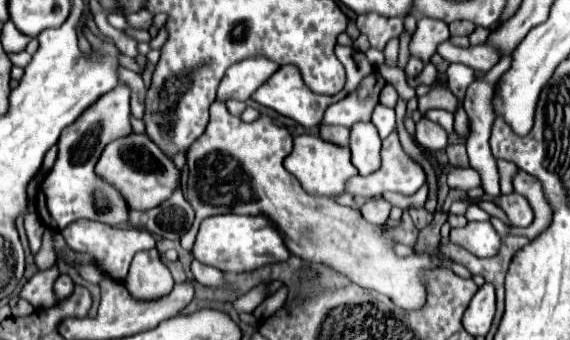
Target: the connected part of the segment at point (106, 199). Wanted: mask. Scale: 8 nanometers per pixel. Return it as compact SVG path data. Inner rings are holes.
M120 83L120 87L108 95L102 95L92 107L88 107L88 111L84 111L84 115L76 119L72 127L64 129L64 135L60 135L58 141L58 159L52 171L40 183L36 195L38 214L48 228L62 231L78 219L100 221L112 227L128 223L130 207L124 195L106 179L98 177L94 167L108 143L132 135L130 115L130 89Z

